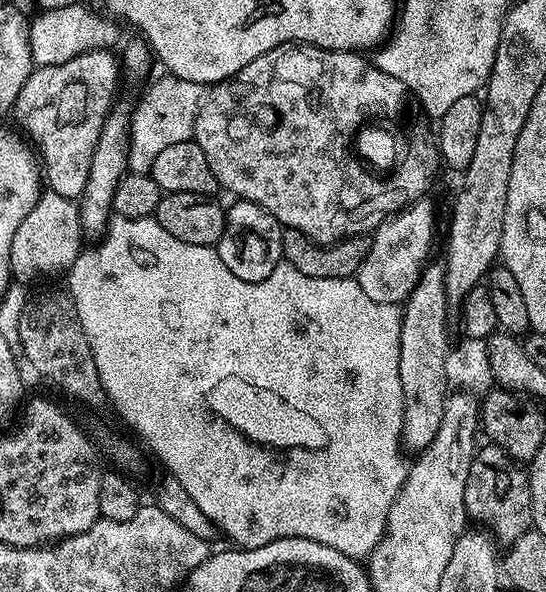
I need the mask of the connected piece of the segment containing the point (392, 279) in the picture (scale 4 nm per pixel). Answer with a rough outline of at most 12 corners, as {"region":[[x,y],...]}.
{"region":[[416,201],[375,228],[357,272],[402,304],[432,258],[435,211]]}

